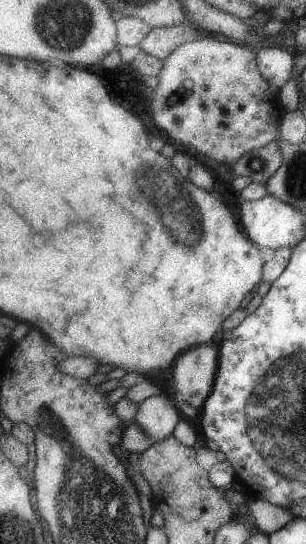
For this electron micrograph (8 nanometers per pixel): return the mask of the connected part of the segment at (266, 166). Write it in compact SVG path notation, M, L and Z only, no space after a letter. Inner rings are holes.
M276 139L272 143L268 143L266 147L244 155L233 166L233 171L236 176L250 177L253 182L268 185L272 175L276 175L282 165L284 165L284 153L282 153L279 139Z

